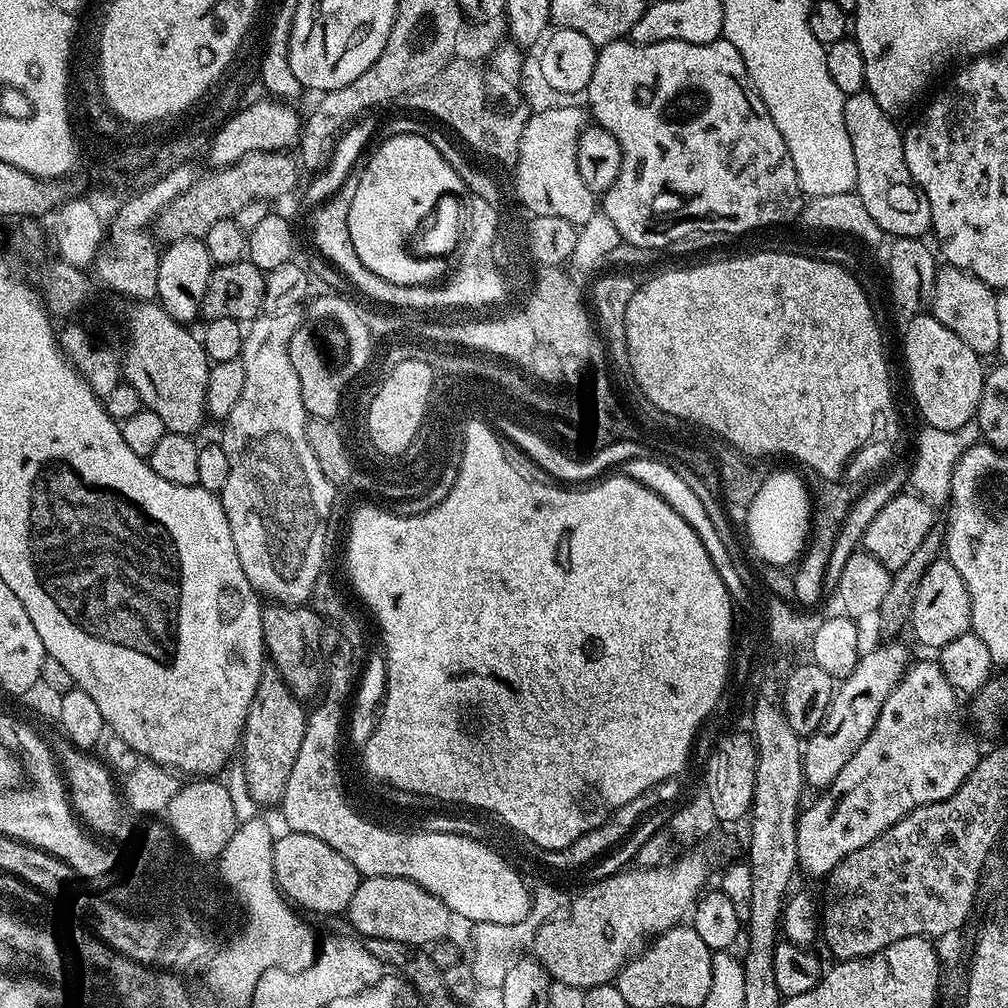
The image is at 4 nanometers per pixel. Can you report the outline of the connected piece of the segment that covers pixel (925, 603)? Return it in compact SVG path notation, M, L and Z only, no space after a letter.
M946 558L935 560L922 574L922 582L918 582L918 595L914 597L914 610L910 621L910 632L916 635L920 644L932 650L946 646L946 642L954 642L954 638L962 638L972 626L970 610L970 594L966 590L966 582L962 582L962 574L954 570L954 566Z

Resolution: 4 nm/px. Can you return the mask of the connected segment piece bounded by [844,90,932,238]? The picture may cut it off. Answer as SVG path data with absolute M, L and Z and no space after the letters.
M866 90L844 97L844 117L850 146L854 146L854 166L858 166L855 191L862 198L862 206L866 206L870 218L878 222L885 234L896 238L927 233L932 226L930 202L924 199L906 166L901 125L896 125L890 113L882 110Z

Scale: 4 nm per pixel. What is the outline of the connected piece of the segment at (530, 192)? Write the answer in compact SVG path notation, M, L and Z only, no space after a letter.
M564 104L561 108L544 108L541 112L533 111L522 130L522 142L518 150L518 158L514 165L516 171L516 196L535 216L553 216L565 219L566 222L590 222L590 218L598 211L598 196L582 182L582 174L578 174L578 138L589 127L590 116L583 107L575 108L572 104Z

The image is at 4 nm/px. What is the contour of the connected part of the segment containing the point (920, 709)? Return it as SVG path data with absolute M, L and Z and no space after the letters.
M935 659L909 663L906 674L898 686L894 686L890 698L886 698L878 714L878 722L874 722L874 730L870 730L870 738L866 738L866 742L858 746L854 758L842 766L831 788L817 795L820 797L801 811L796 821L796 863L801 873L827 877L834 866L846 858L846 854L854 854L854 850L862 850L862 846L874 842L874 838L890 830L890 826L910 814L910 810L950 798L950 794L954 794L954 790L966 782L966 778L978 766L982 749L960 721L959 699L961 697L950 686Z

